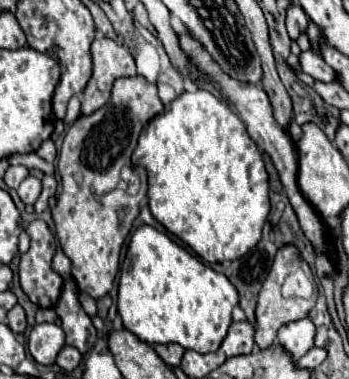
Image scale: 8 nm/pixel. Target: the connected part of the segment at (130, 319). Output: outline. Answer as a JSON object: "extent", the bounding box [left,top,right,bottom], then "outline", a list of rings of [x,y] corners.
{"extent":[118,226,238,352],"outline":[[[140,226],[130,238],[126,258],[122,262],[120,282],[118,282],[118,312],[122,316],[124,328],[128,328],[136,338],[148,344],[170,344],[176,342],[184,348],[196,352],[216,352],[232,324],[232,308],[238,304],[238,292],[224,274],[214,272],[204,266],[188,250],[172,242],[166,234],[152,226]]]}

